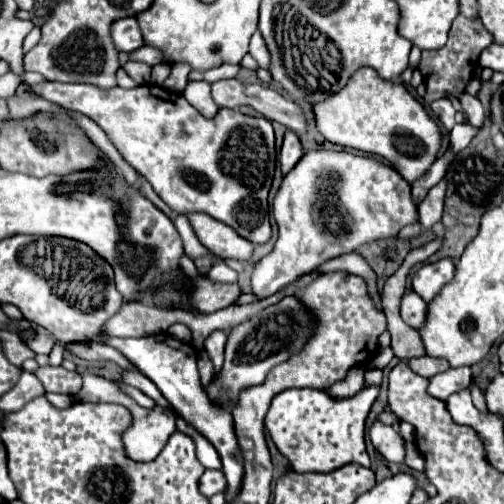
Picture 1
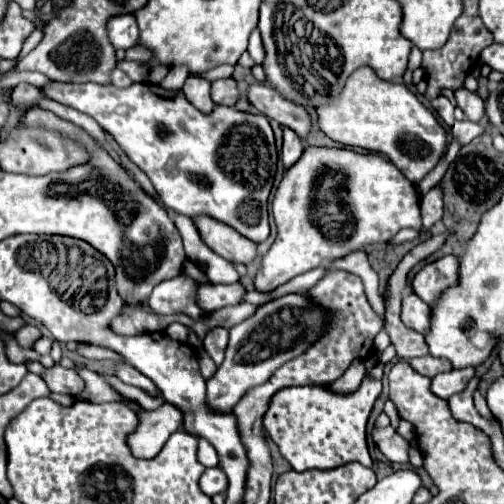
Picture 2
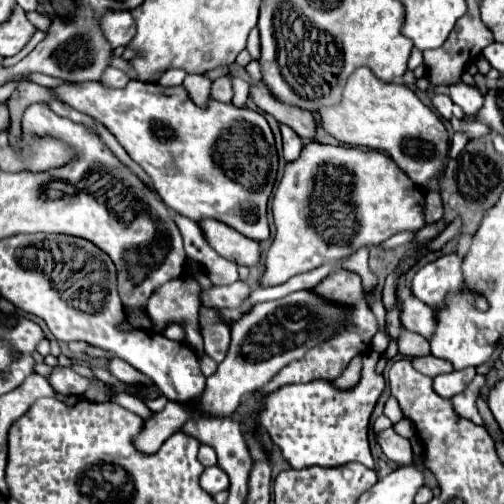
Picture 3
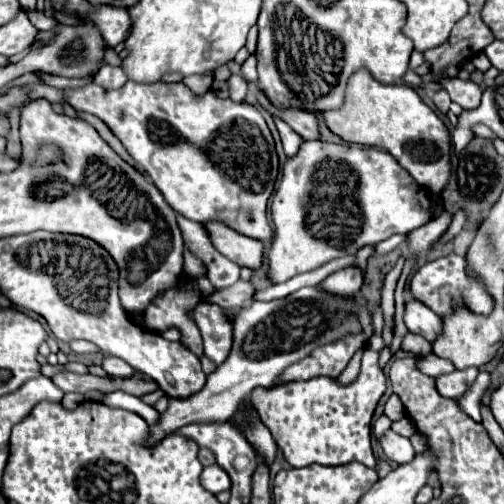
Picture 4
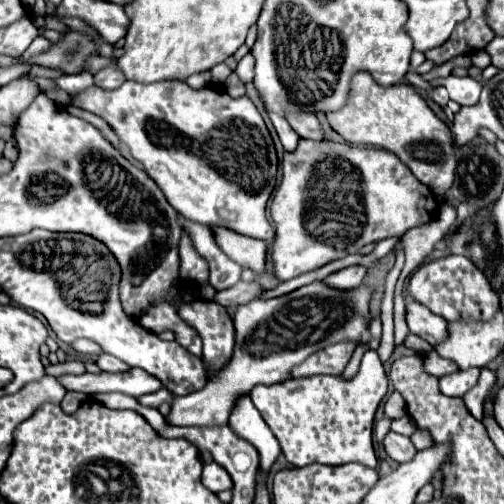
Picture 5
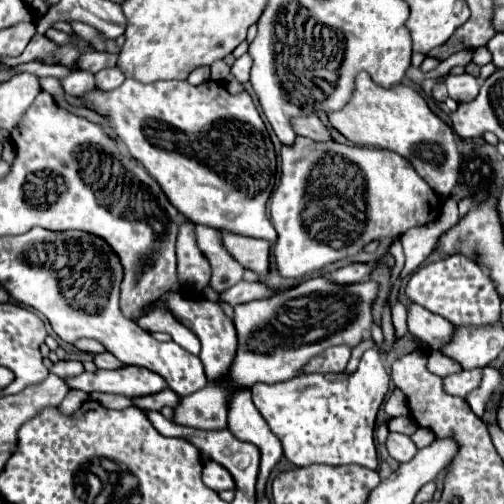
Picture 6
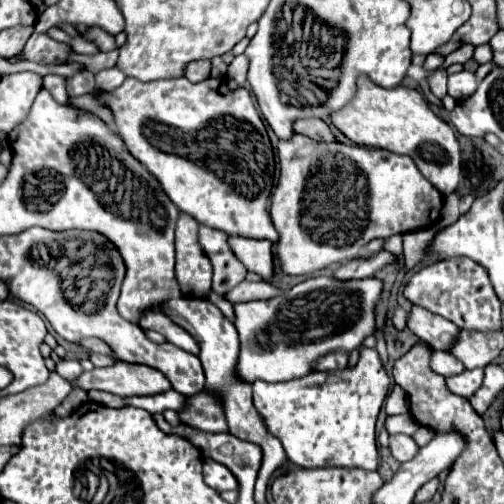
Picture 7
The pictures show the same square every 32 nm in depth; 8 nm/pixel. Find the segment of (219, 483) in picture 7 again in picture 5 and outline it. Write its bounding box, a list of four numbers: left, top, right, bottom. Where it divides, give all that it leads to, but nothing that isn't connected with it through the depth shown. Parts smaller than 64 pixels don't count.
[202,462,232,492]

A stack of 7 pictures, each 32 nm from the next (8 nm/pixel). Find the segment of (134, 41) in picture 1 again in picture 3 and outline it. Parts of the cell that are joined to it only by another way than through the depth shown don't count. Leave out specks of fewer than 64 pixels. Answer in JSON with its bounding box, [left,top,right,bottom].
[100,10,134,48]

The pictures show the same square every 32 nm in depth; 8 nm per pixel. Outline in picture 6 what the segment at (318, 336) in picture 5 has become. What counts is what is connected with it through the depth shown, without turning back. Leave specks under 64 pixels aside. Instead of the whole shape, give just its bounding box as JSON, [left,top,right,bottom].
[176,276,378,430]

